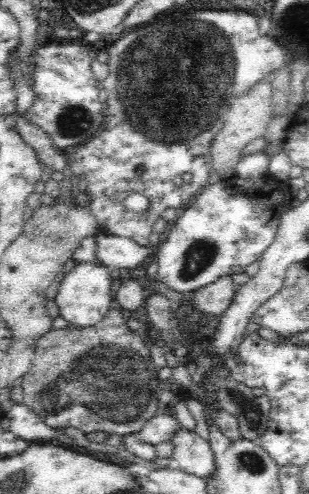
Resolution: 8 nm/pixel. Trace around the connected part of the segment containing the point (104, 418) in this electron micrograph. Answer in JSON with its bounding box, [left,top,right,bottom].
[21,309,164,436]

